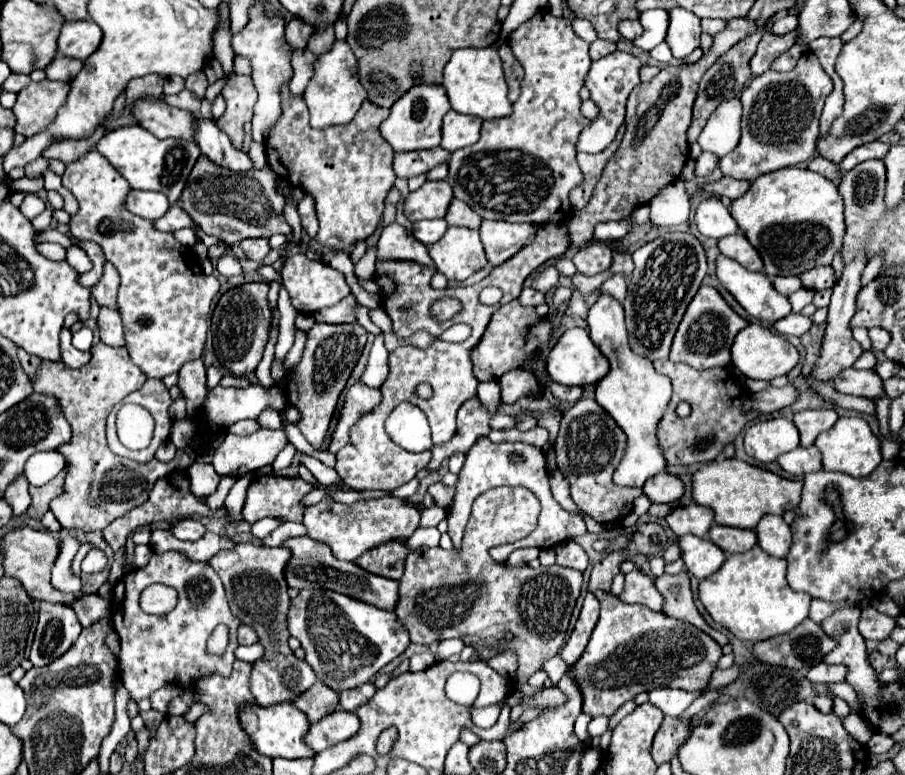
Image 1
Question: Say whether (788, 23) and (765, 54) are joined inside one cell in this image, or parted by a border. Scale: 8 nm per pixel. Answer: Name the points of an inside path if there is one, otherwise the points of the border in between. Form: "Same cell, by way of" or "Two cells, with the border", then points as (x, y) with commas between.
Two cells, with the border (771, 31), (773, 34), (776, 34), (777, 36), (784, 36), (785, 34), (790, 34), (791, 32), (796, 31)

